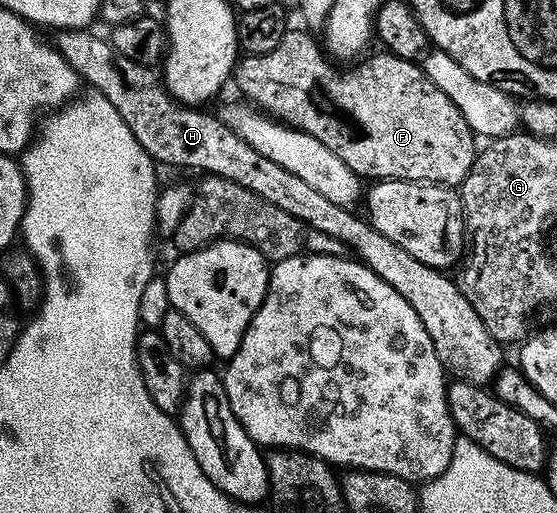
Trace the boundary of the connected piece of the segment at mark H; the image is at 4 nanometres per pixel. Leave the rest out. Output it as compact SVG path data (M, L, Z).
M63 28L55 31L52 37L54 49L64 58L64 62L68 62L68 66L72 66L79 78L90 83L93 91L99 92L108 98L108 102L112 102L112 106L116 106L116 114L124 119L152 160L200 170L201 173L236 182L280 210L287 211L292 217L300 218L316 230L328 234L328 238L336 238L336 242L340 242L347 253L353 254L380 278L384 278L384 282L388 282L388 286L392 286L392 290L396 290L396 294L400 294L400 298L404 298L404 302L416 310L420 322L424 322L424 330L428 330L428 338L432 338L436 358L440 358L443 370L453 379L486 386L501 372L504 367L503 345L492 338L492 334L488 334L488 326L484 326L472 302L464 298L461 287L455 281L453 284L445 271L420 262L420 258L412 258L404 246L396 246L392 238L380 234L367 219L361 215L358 217L347 205L328 202L328 198L313 190L299 176L278 166L248 145L217 115L179 104L166 91L159 73L153 67L124 58L105 35L97 36L90 31L94 30Z

